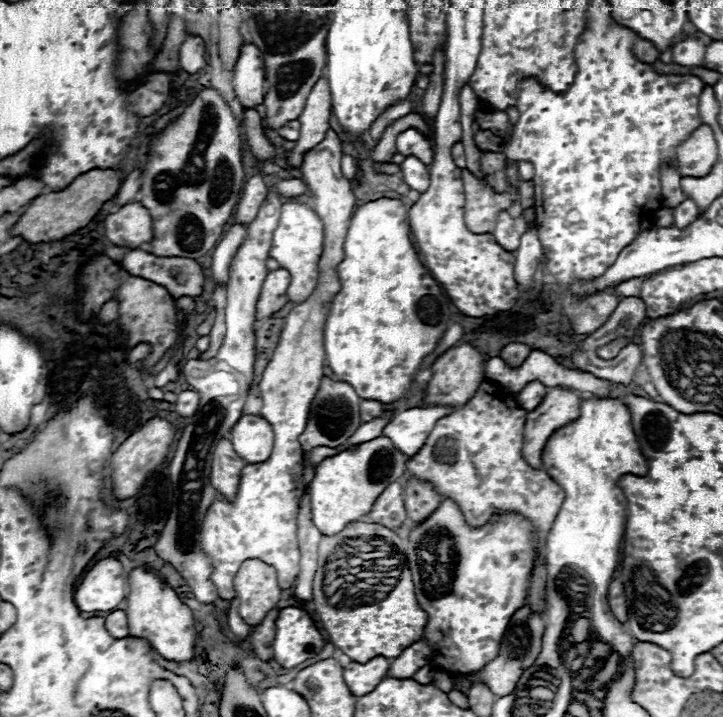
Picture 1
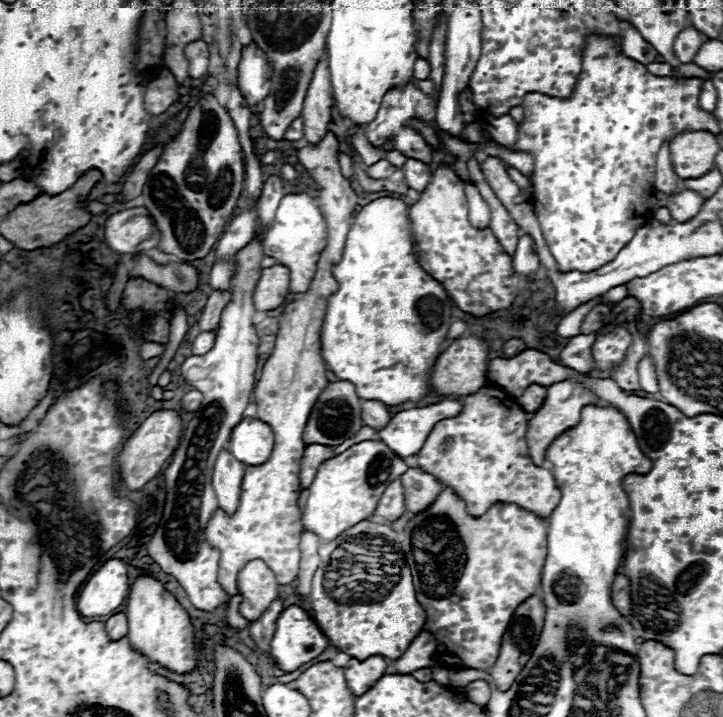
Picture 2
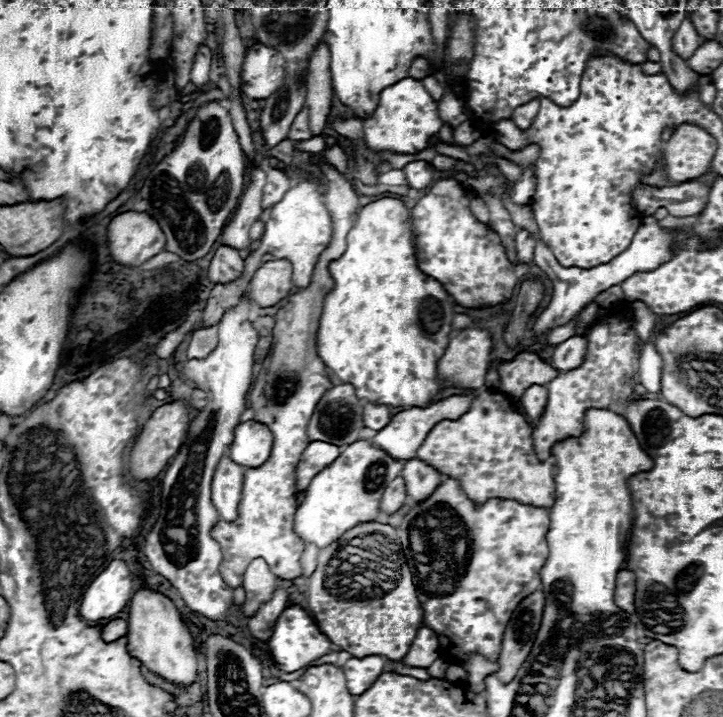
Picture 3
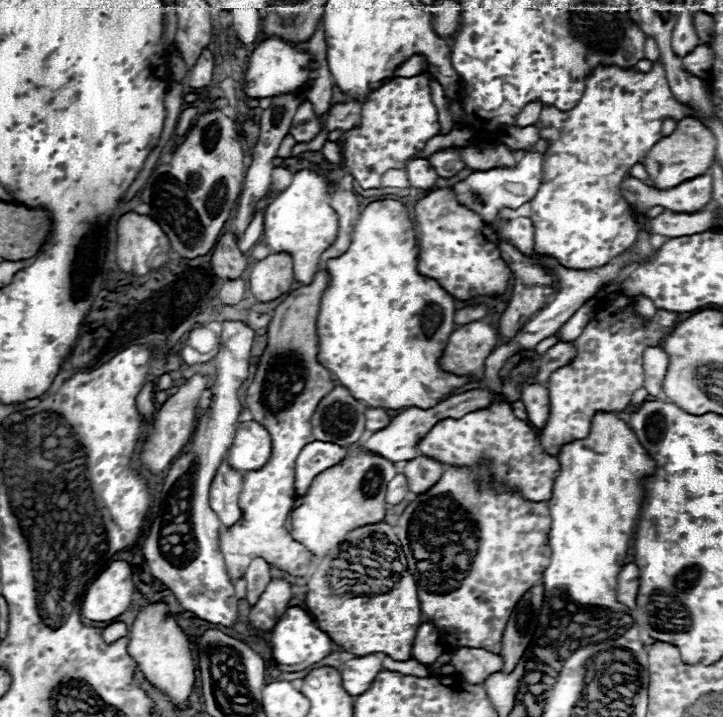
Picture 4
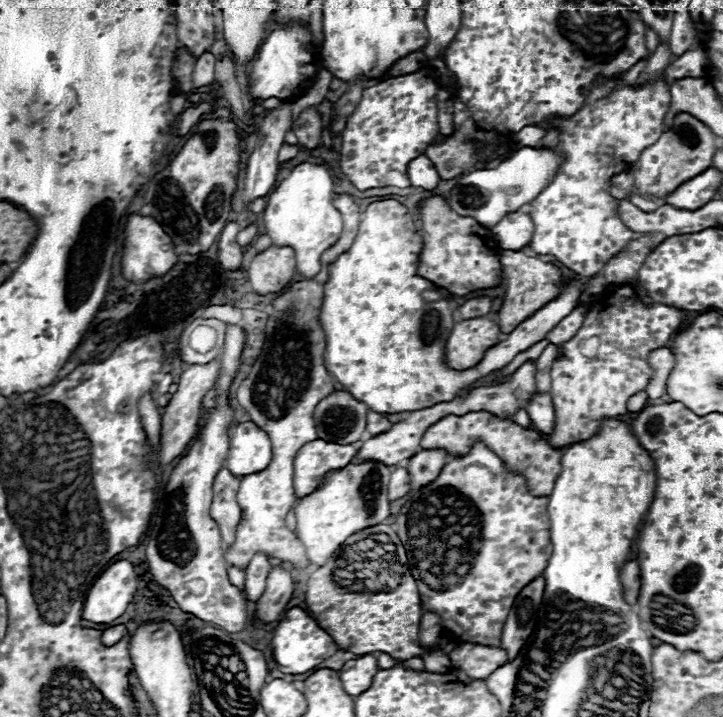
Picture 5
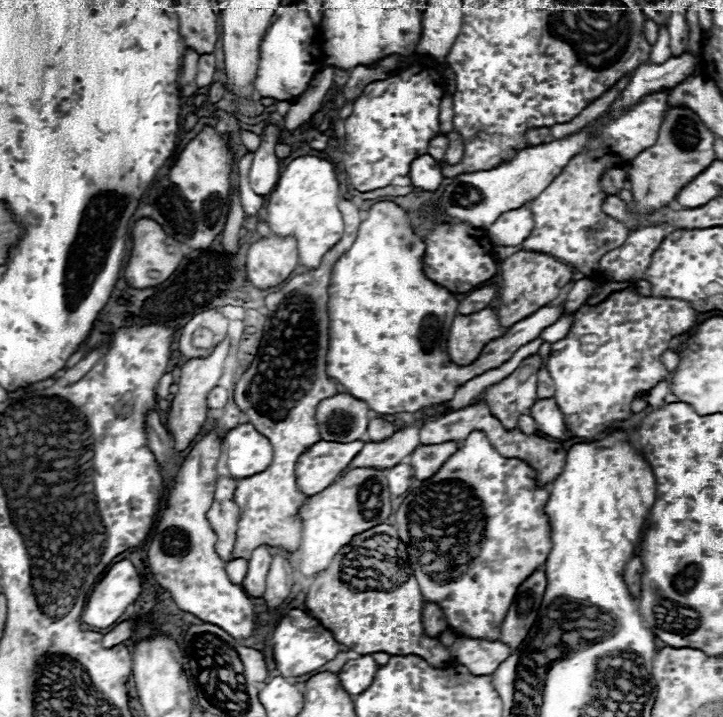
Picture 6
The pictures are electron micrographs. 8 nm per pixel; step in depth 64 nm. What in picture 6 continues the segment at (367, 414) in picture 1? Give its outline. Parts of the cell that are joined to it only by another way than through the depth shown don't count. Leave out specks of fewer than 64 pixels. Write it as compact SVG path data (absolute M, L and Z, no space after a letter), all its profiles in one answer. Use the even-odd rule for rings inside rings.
M374 418L368 422L368 436L370 442L382 442L394 434L394 426L382 418Z

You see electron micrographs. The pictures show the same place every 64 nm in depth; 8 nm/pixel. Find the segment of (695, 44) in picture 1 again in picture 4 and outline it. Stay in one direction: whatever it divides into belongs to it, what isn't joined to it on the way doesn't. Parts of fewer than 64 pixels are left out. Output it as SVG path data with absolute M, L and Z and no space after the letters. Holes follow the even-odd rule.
M690 12L680 14L676 26L674 26L674 34L672 34L671 46L676 56L686 56L688 52L692 52L696 46L700 44L696 28L694 28L694 20Z

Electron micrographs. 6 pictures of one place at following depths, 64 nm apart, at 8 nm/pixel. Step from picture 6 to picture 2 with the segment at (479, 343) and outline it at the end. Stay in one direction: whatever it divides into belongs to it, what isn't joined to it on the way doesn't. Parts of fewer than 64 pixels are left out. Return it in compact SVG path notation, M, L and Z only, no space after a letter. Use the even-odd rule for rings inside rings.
M460 336L438 356L432 370L432 388L436 394L448 394L452 398L462 398L466 394L478 392L486 384L488 372L488 342L478 336Z

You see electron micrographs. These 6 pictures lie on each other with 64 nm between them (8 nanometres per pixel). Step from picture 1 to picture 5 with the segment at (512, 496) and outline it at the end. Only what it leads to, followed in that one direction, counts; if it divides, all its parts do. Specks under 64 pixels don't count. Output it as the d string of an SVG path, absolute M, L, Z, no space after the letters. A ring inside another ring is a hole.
M478 410L478 412L466 412L462 416L446 416L442 420L438 420L436 424L428 426L420 446L422 448L446 448L450 452L450 456L462 456L470 450L472 442L476 438L482 438L486 442L486 446L498 454L510 470L522 472L528 480L528 490L534 496L542 496L542 494L550 494L552 486L558 478L558 474L562 472L562 454L564 448L552 448L544 436L536 430L526 430L522 426L518 426L512 420L502 420L486 410Z

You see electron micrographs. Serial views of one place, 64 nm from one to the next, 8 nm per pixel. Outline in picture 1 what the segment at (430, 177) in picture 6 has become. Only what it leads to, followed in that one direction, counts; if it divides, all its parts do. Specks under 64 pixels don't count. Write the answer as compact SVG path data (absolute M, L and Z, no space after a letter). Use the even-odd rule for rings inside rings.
M408 156L408 158L400 164L400 170L402 170L402 180L404 180L412 190L424 192L424 190L428 188L430 172L428 172L428 166L422 164L418 158Z

